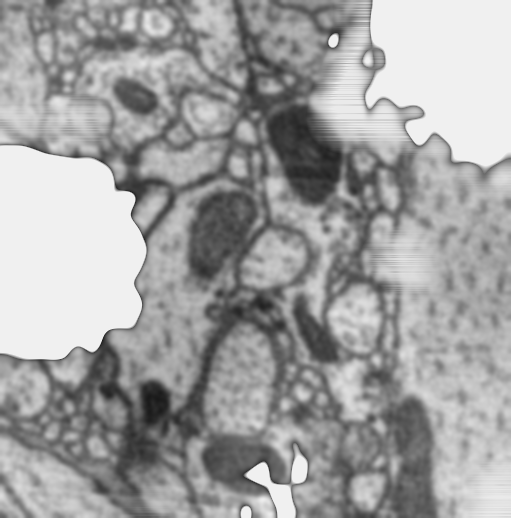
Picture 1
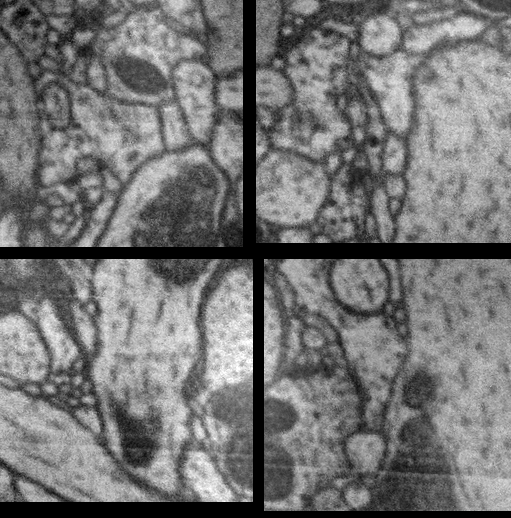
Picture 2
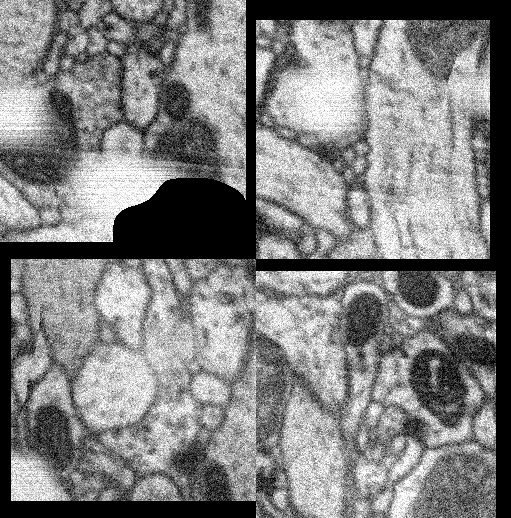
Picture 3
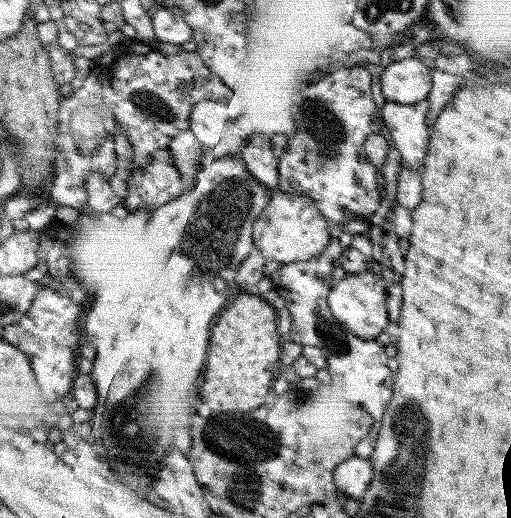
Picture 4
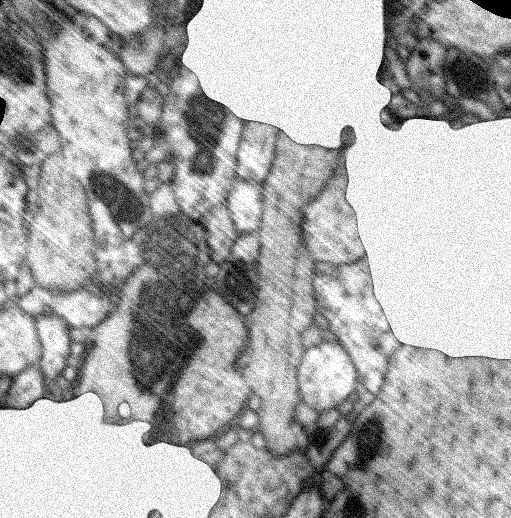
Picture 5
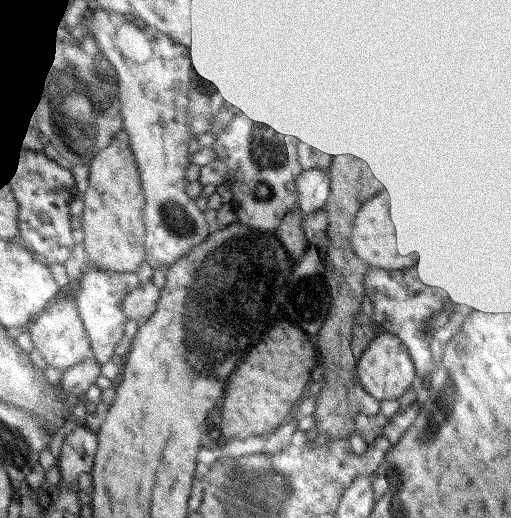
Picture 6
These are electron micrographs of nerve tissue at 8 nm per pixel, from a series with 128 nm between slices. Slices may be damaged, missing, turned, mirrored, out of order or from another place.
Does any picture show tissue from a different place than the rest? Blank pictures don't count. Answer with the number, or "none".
none

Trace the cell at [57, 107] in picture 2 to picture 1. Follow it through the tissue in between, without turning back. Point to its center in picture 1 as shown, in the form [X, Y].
[143, 85]

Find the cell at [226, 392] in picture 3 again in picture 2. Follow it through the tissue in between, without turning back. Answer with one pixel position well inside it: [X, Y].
[394, 159]

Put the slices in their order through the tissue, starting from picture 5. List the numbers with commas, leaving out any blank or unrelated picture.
5, 6, 3, 2, 4, 1

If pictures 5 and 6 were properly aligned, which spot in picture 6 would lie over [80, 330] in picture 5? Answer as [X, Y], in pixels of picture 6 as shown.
[127, 332]

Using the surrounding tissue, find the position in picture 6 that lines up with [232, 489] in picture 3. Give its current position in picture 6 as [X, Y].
[465, 366]

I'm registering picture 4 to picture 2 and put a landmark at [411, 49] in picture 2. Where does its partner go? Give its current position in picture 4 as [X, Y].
[440, 97]

